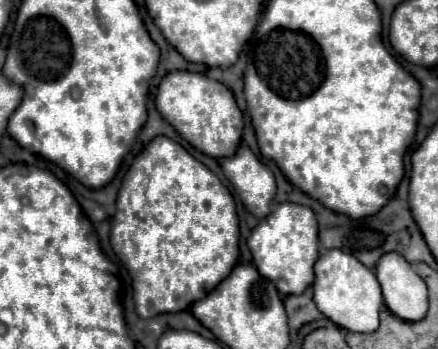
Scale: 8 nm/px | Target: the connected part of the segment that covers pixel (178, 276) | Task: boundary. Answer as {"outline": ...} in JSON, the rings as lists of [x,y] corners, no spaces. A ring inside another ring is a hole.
{"outline":[[[168,137],[150,141],[150,145],[134,159],[122,181],[110,231],[110,245],[132,277],[136,313],[142,319],[160,313],[178,313],[206,297],[234,269],[238,261],[238,239],[240,227],[236,203],[228,187],[224,187],[222,181],[180,143]]]}

